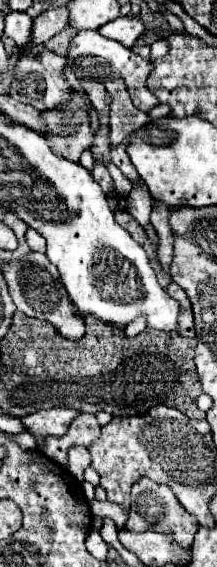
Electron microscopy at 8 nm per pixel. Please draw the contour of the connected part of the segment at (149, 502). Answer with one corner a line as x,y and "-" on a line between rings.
144,477
132,487
132,505
130,505
130,519
126,523
126,529
130,529
130,531
158,529
162,533
174,535
174,541
178,541
178,545
182,545
182,549
190,549
192,541
194,541
194,533
198,531
198,521
194,515
190,515
180,505
176,495
166,485
154,483

